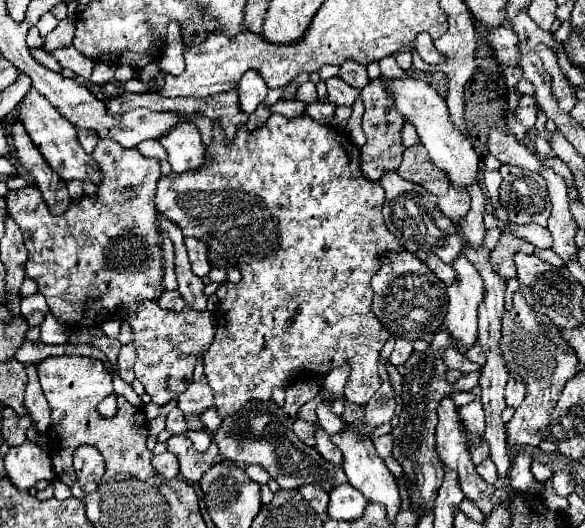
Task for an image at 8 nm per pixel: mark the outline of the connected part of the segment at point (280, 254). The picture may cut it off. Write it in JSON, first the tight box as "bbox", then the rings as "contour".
{"bbox":[153,113,403,417],"contour":[[[307,113],[293,117],[293,119],[287,119],[283,115],[271,115],[271,119],[267,119],[263,127],[255,129],[255,133],[247,133],[245,127],[239,129],[239,133],[231,145],[223,143],[223,131],[215,123],[213,145],[207,147],[207,165],[203,165],[203,169],[197,169],[197,171],[169,173],[159,179],[155,201],[153,201],[157,213],[161,213],[169,221],[173,221],[183,231],[185,237],[199,237],[211,251],[227,257],[227,261],[231,261],[231,265],[237,267],[243,275],[243,279],[239,283],[227,283],[227,285],[219,287],[219,291],[217,291],[217,297],[219,297],[219,309],[215,311],[217,333],[215,333],[211,347],[207,349],[207,353],[203,357],[207,383],[213,389],[215,405],[217,405],[221,417],[235,415],[239,409],[243,409],[243,405],[247,401],[269,401],[271,391],[275,387],[285,389],[297,381],[317,379],[321,373],[327,375],[331,369],[335,369],[339,365],[351,365],[351,377],[345,387],[347,401],[365,405],[373,397],[373,393],[379,389],[379,385],[381,385],[381,379],[377,373],[379,351],[383,349],[385,341],[389,339],[389,333],[371,311],[371,299],[373,299],[371,277],[377,273],[385,251],[403,249],[403,247],[399,247],[399,241],[389,233],[389,229],[383,221],[383,215],[381,215],[381,207],[383,207],[383,199],[385,199],[383,187],[379,183],[367,181],[363,177],[361,167],[359,167],[359,153],[361,153],[361,149],[355,143],[351,143],[351,139],[345,133],[339,133],[327,125],[313,121]]]}

